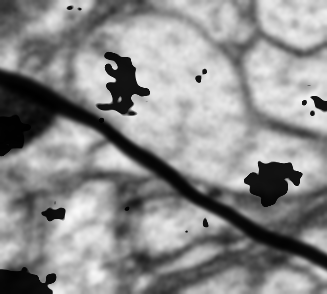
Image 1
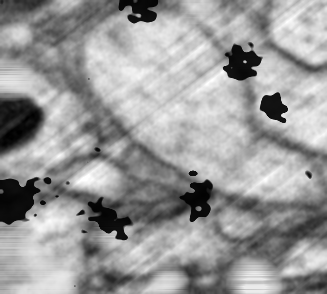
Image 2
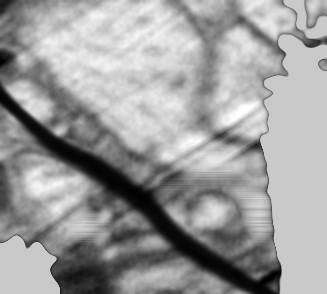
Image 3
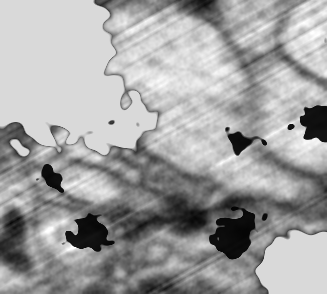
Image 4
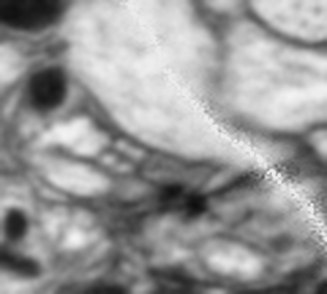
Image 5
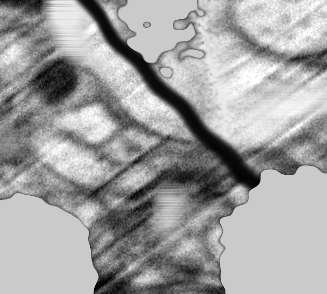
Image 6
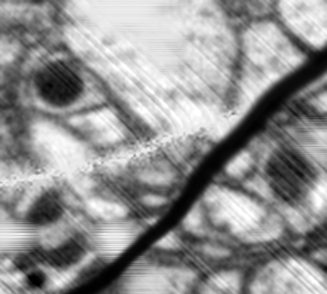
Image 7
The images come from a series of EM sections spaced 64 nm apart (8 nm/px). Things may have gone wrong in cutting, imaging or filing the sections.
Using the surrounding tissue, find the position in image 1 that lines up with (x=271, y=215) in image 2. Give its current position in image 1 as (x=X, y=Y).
(x=279, y=207)

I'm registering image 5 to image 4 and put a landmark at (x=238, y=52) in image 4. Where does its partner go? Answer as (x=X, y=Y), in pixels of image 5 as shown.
(x=211, y=19)

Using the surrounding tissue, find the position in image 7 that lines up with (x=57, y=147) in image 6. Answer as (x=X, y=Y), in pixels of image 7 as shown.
(x=63, y=145)

